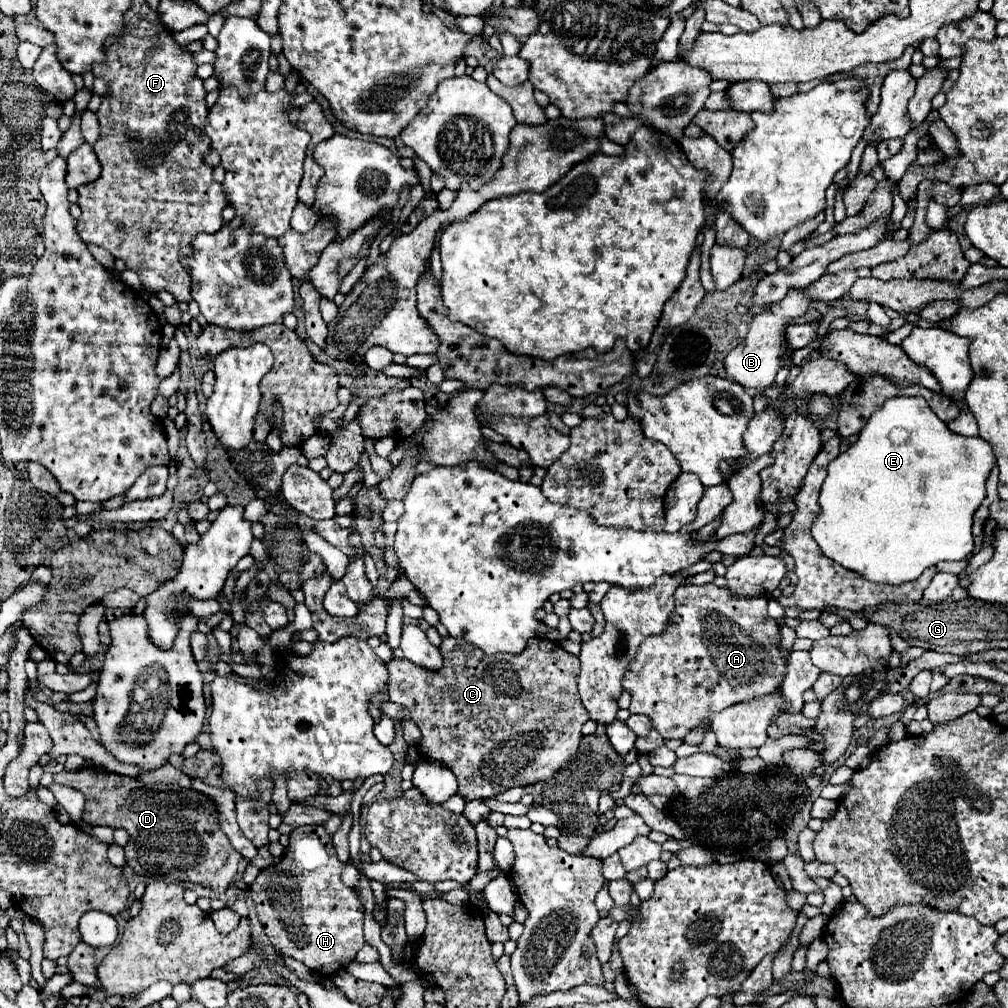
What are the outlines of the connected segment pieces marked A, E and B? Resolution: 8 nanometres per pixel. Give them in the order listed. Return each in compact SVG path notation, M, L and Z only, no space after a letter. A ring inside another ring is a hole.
M704 584L704 586L678 586L676 588L676 610L672 612L670 616L670 622L666 626L666 630L658 636L650 636L646 638L642 644L640 644L640 650L636 654L636 660L632 662L632 668L626 672L624 676L624 690L630 692L632 696L632 704L630 704L630 712L632 714L646 714L652 718L652 724L654 724L654 730L660 732L662 738L670 740L670 738L684 738L688 734L690 728L702 724L704 718L708 718L708 712L710 710L720 710L720 708L728 708L736 702L744 702L744 700L750 700L750 698L756 698L756 696L764 696L768 692L772 692L772 688L778 688L782 682L784 682L784 676L786 676L786 660L784 656L780 656L776 652L776 620L770 618L766 614L766 604L768 604L768 598L764 596L756 596L756 598L734 598L726 588L718 588L714 584Z
M898 396L892 400L886 400L884 406L868 420L868 424L864 426L864 432L860 432L858 442L852 444L846 452L842 452L836 460L830 462L828 466L828 476L822 484L820 490L820 508L822 512L818 514L818 520L814 520L812 524L812 536L818 542L820 550L824 552L824 556L832 558L834 562L842 564L844 568L856 570L862 576L866 576L872 582L886 582L886 584L900 584L900 582L912 582L914 578L918 578L928 566L934 566L942 560L962 560L968 554L972 554L974 550L974 534L972 534L972 518L976 508L980 506L980 502L986 496L986 478L990 474L990 468L996 462L996 454L994 448L982 440L980 436L962 436L952 432L934 412L932 408L926 404L924 398L906 398L906 396Z
M790 290L782 302L778 302L770 310L754 316L746 338L736 348L732 348L728 352L728 356L724 358L724 368L728 372L728 378L732 378L734 382L738 382L744 388L754 388L756 392L762 392L764 388L772 386L776 372L782 368L778 358L782 354L790 354L788 346L784 344L784 326L792 318L802 316L808 310L808 306L810 306L810 300L804 298L802 290Z

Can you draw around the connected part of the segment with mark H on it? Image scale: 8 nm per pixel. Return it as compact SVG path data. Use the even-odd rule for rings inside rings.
M324 824L298 826L290 834L290 844L284 856L274 866L264 868L254 880L254 884L250 886L252 900L258 910L258 920L270 944L284 956L296 958L298 962L302 962L304 966L308 966L312 972L320 976L332 976L338 970L346 968L348 962L354 960L356 952L364 946L364 934L362 934L364 906L358 900L356 890L344 886L340 880L340 874L346 866L348 862L340 862L336 858L332 836L326 832Z

